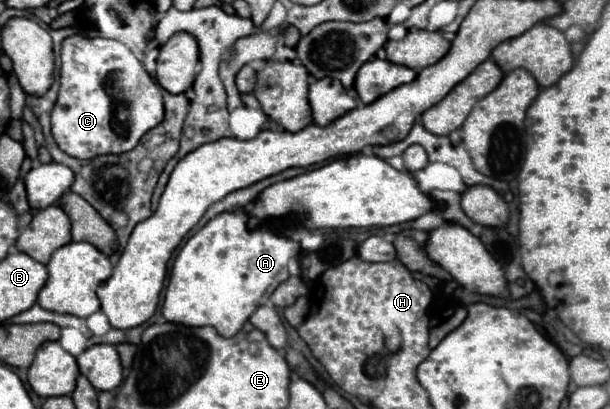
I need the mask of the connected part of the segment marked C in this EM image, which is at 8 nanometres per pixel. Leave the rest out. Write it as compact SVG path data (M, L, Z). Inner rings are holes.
M70 35L62 41L60 61L60 89L56 105L52 109L52 137L66 155L76 159L94 159L98 155L128 153L138 145L146 131L162 123L164 105L160 85L154 83L134 53L120 41Z

